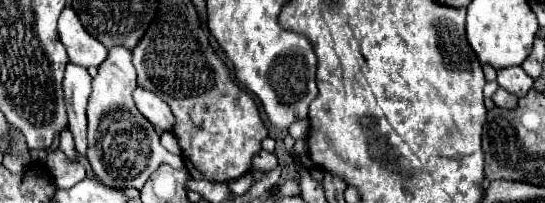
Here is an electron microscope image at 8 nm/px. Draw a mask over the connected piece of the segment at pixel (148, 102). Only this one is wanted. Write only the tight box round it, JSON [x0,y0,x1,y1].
[133,86,173,130]

